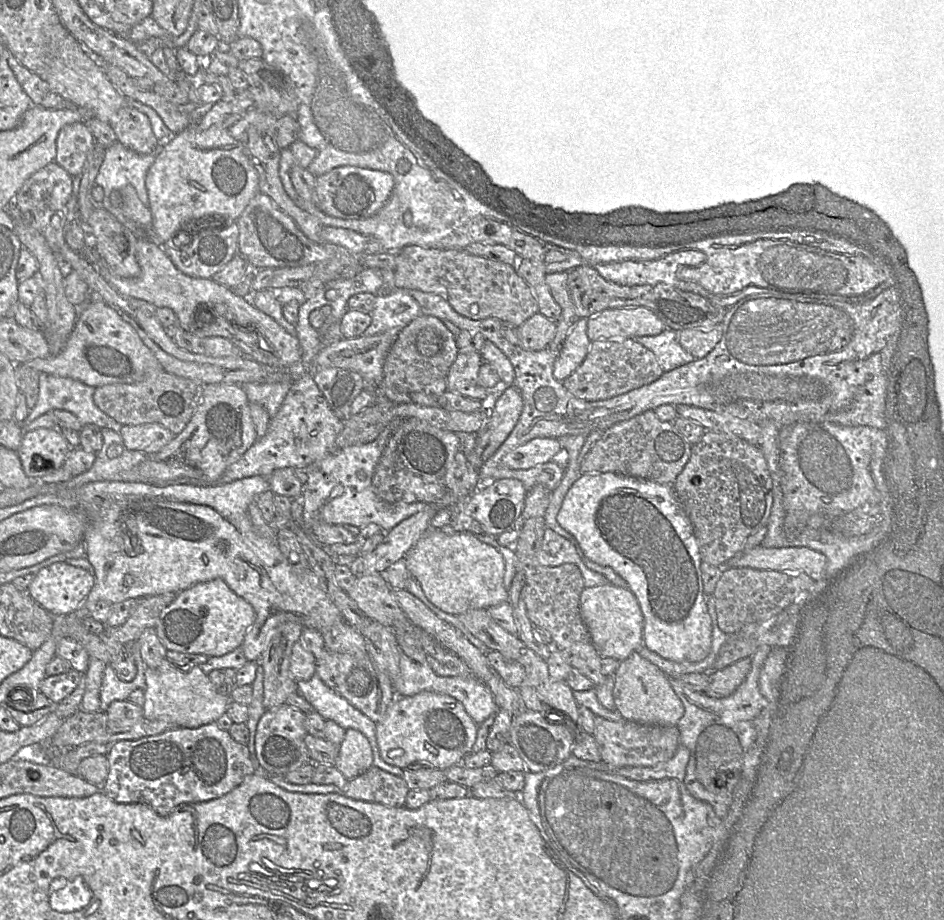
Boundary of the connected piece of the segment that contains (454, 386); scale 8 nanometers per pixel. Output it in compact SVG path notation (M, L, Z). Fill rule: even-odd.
M460 352L447 375L447 390L474 400L491 402L492 392L478 384L478 373L483 363L484 360L479 352Z

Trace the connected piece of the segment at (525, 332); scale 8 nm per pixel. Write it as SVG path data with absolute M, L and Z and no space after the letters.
M540 313L530 317L523 325L516 327L520 347L527 351L540 351L548 347L557 331L557 323Z

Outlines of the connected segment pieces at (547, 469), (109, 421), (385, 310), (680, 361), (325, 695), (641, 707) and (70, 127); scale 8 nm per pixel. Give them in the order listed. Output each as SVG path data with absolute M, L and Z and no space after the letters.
M501 459L498 466L494 468L494 473L483 486L489 486L501 479L517 479L523 483L527 491L536 485L542 485L553 492L562 480L564 472L565 469L554 461L527 470L513 470L503 465Z
M40 373L39 376L39 394L38 400L34 408L29 412L25 421L21 426L25 426L40 417L41 415L47 414L52 410L65 410L74 414L83 426L94 424L99 428L109 428L119 433L122 424L118 423L112 417L101 411L93 401L93 394L95 388L86 385L78 380L72 378L59 377L47 373Z
M381 271L384 287L376 295L375 307L371 314L371 324L363 336L373 336L389 330L399 330L407 326L421 314L418 302L405 289L394 286L393 271Z
M666 329L655 336L640 336L633 339L654 353L664 372L668 372L695 360L681 346L678 333L672 329Z
M314 674L310 680L298 682L298 692L326 720L333 720L345 730L359 730L369 740L373 752L373 766L402 777L404 770L386 763L376 741L376 723L328 687Z
M633 652L620 662L613 675L613 696L616 709L626 720L641 724L660 724L676 726L682 717L684 707L669 684L668 676L638 652Z
M85 122L67 124L62 127L56 140L55 162L72 177L79 175L94 145L95 138Z

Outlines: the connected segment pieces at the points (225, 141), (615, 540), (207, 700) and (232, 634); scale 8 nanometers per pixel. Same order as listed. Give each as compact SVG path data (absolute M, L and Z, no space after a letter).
M197 124L174 134L161 148L147 172L146 189L152 213L151 239L161 247L182 231L182 226L192 219L219 215L226 220L237 221L249 202L260 192L258 172L242 143L235 140L226 128L211 126L202 130Z
M615 473L582 474L568 490L557 514L559 525L579 543L584 555L592 562L613 569L627 583L636 597L644 617L643 644L664 659L678 663L696 663L704 660L712 647L712 620L707 608L707 595L703 590L701 575L702 559L694 530L685 509L679 501L673 485L660 484Z
M165 658L157 668L145 670L145 682L143 717L165 721L177 728L198 728L216 722L231 702L229 696L216 690L199 665L177 666Z
M216 578L177 593L175 599L161 612L154 629L167 650L220 657L242 645L255 619L256 613L252 605L232 591L224 580Z

